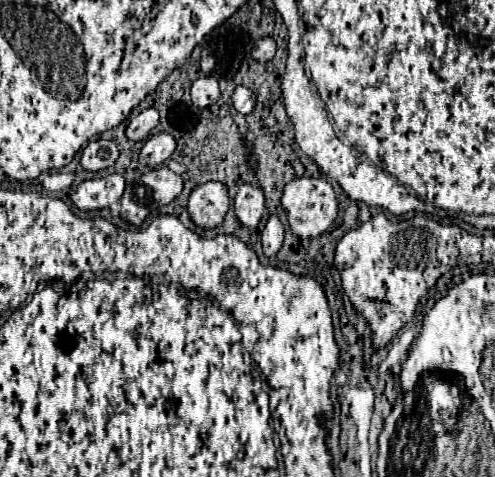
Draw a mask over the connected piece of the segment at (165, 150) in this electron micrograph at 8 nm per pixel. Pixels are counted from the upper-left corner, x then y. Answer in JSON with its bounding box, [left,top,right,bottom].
[139,132,175,168]

